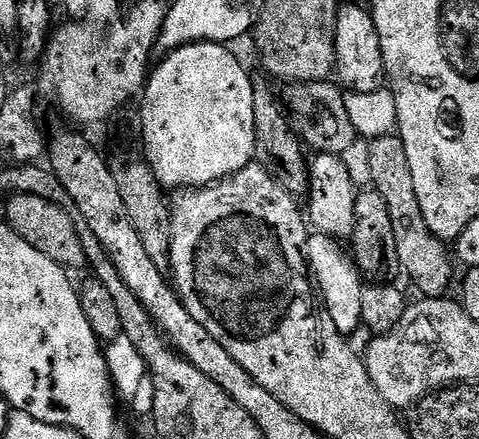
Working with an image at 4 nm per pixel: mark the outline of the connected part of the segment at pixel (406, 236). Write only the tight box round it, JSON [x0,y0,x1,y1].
[367,134,456,298]

